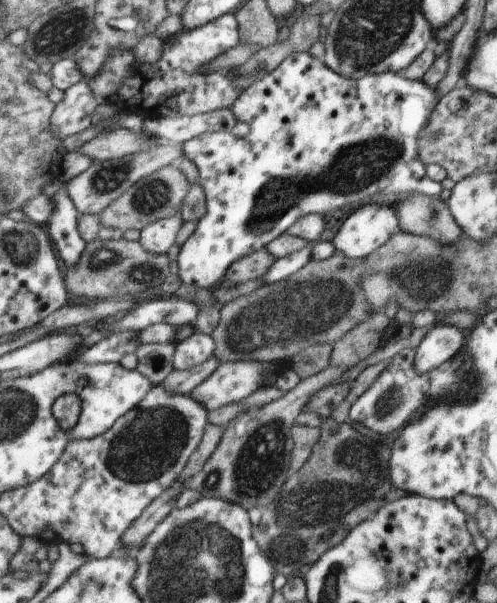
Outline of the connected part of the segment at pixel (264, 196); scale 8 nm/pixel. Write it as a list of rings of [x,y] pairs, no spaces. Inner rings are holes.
[[[293,52],[285,56],[277,67],[255,82],[251,82],[246,88],[241,89],[238,99],[229,109],[234,113],[237,121],[245,122],[249,126],[249,133],[242,138],[236,138],[228,132],[215,132],[198,135],[196,138],[182,143],[182,155],[187,157],[197,168],[196,183],[201,186],[204,193],[205,213],[196,221],[193,233],[179,244],[176,257],[176,275],[183,285],[193,288],[211,289],[214,285],[223,283],[223,277],[233,262],[261,248],[265,248],[271,241],[287,231],[294,221],[305,214],[317,214],[324,216],[329,211],[341,209],[345,205],[358,208],[378,199],[396,198],[405,193],[423,194],[438,197],[442,190],[439,183],[427,177],[424,165],[418,160],[418,135],[426,126],[435,104],[436,93],[433,88],[428,88],[421,80],[408,80],[400,73],[383,72],[378,74],[365,74],[362,78],[352,80],[345,79],[328,68],[321,60],[316,60],[307,52]]]

